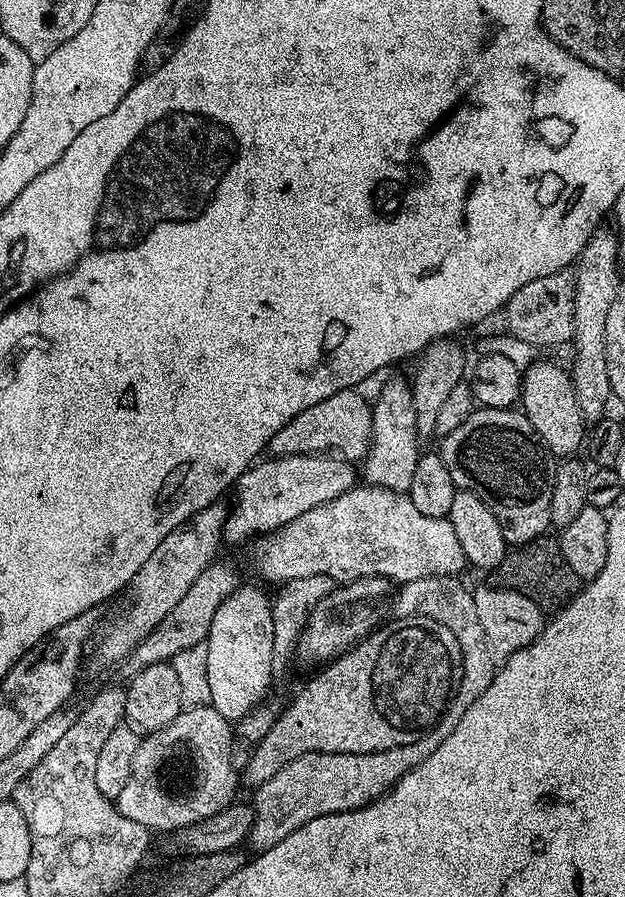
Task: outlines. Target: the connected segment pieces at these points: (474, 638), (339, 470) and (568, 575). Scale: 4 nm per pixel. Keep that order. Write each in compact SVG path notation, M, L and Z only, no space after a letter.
M431 576L418 578L409 584L399 585L400 593L396 596L392 608L397 617L428 616L434 622L446 626L460 647L462 671L455 681L452 694L448 697L448 705L439 720L421 734L417 740L403 744L390 750L371 752L370 754L350 754L349 752L311 752L302 754L302 758L294 758L274 778L262 782L255 789L254 826L250 830L247 843L252 844L252 852L268 854L288 840L299 828L307 829L314 818L322 818L326 814L349 812L355 808L366 806L371 800L377 800L418 762L430 758L454 734L454 726L460 725L467 717L470 706L478 702L486 694L490 682L498 671L497 661L492 659L492 651L486 642L486 633L482 631L482 622L478 622L478 610L474 610L472 592L460 585L455 576Z
M335 454L267 459L253 464L236 480L236 501L230 504L224 523L223 539L227 543L229 540L232 544L240 544L251 536L271 534L298 518L298 514L306 514L306 510L314 510L314 506L322 506L322 502L330 502L358 484L357 469L355 472L349 461Z
M548 539L531 540L509 550L494 569L495 583L501 588L521 592L541 610L559 610L580 591L582 581L574 574L574 570L570 570L570 566L566 566L566 558L562 558L559 543L555 539Z

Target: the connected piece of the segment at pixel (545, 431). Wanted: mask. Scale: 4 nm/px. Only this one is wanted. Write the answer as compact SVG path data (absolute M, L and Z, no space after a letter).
M545 358L531 361L522 372L519 403L530 426L534 426L536 439L545 449L552 448L556 458L571 457L575 453L572 451L580 443L580 447L585 443L586 421L576 404L572 377L567 367L559 368Z

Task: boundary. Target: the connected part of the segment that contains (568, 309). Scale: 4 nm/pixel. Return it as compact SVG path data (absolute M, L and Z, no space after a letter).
M565 270L526 282L502 309L508 323L507 335L532 343L539 350L552 348L555 344L567 345L574 330L575 276L575 271Z

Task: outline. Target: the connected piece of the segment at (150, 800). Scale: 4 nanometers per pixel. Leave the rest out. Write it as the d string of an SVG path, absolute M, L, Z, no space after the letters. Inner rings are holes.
M193 706L183 709L178 718L174 722L170 722L166 725L161 732L149 735L147 738L141 739L138 750L134 754L134 766L132 767L132 777L130 782L126 782L126 790L122 790L122 794L115 800L117 810L126 818L130 818L130 822L138 822L142 826L146 826L149 830L157 830L156 828L168 828L167 830L176 831L182 828L188 828L192 824L197 824L200 820L205 820L207 817L212 817L216 813L220 813L222 809L235 801L236 786L240 784L240 778L238 770L234 768L234 762L232 760L232 732L234 736L234 730L231 723L222 718L212 706ZM172 744L172 796L166 789L160 788L160 784L156 781L156 775L160 772L160 748L168 748Z

